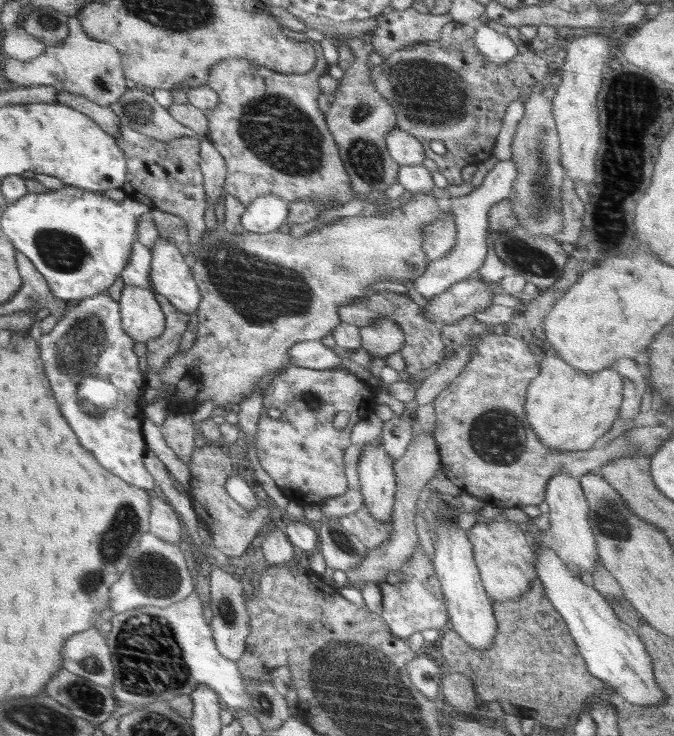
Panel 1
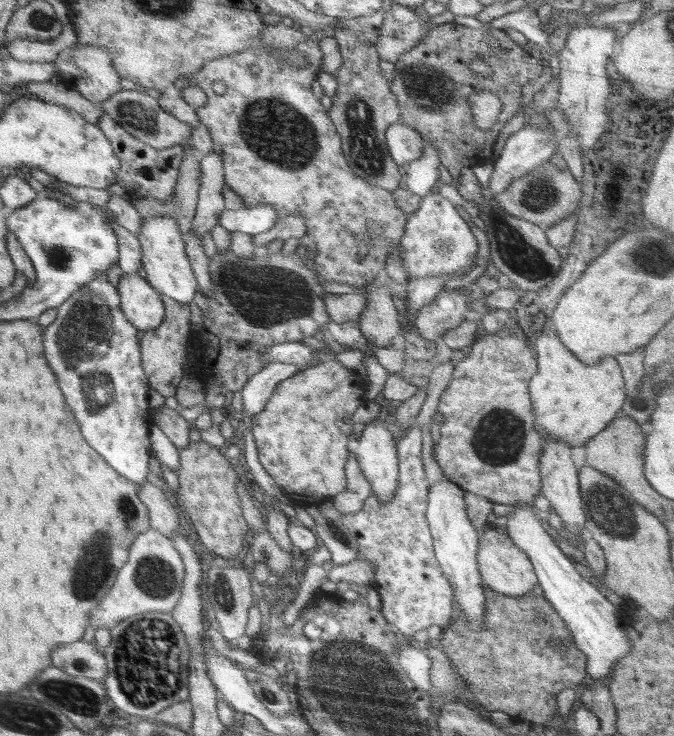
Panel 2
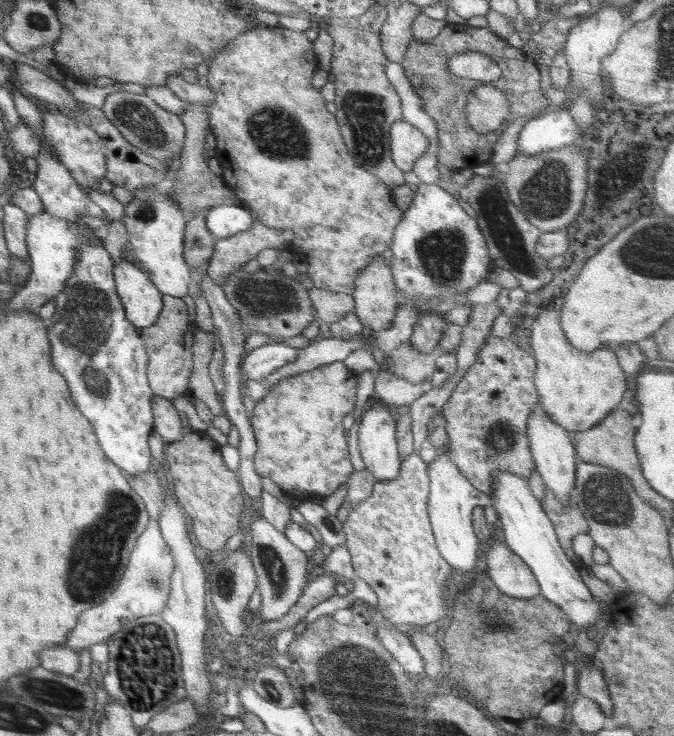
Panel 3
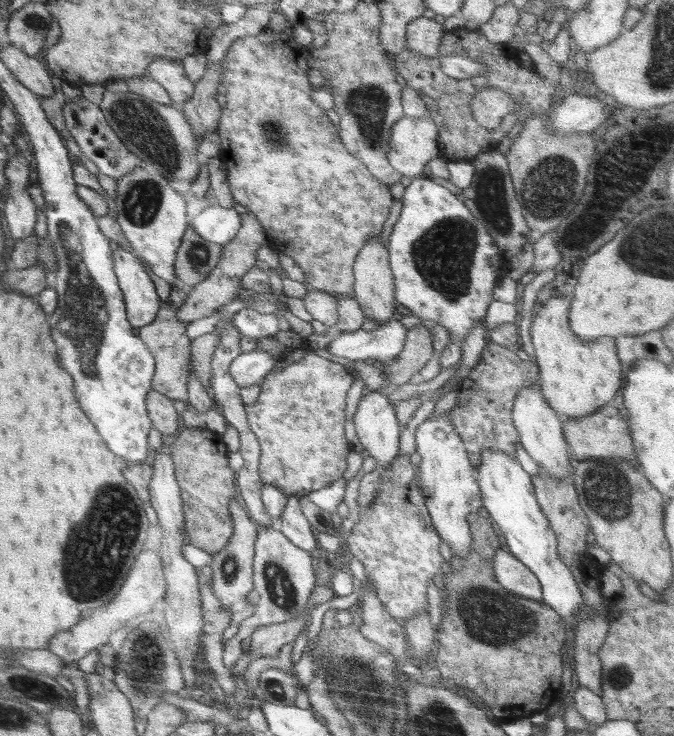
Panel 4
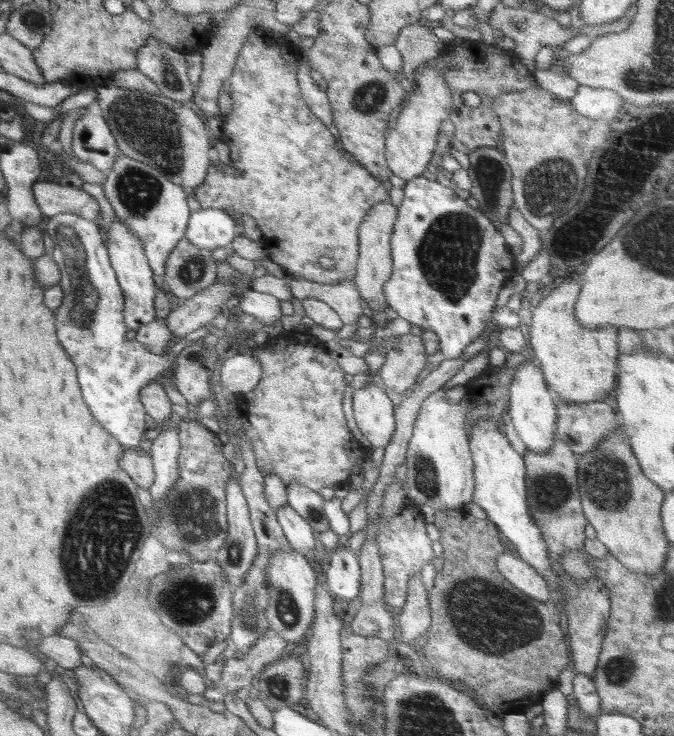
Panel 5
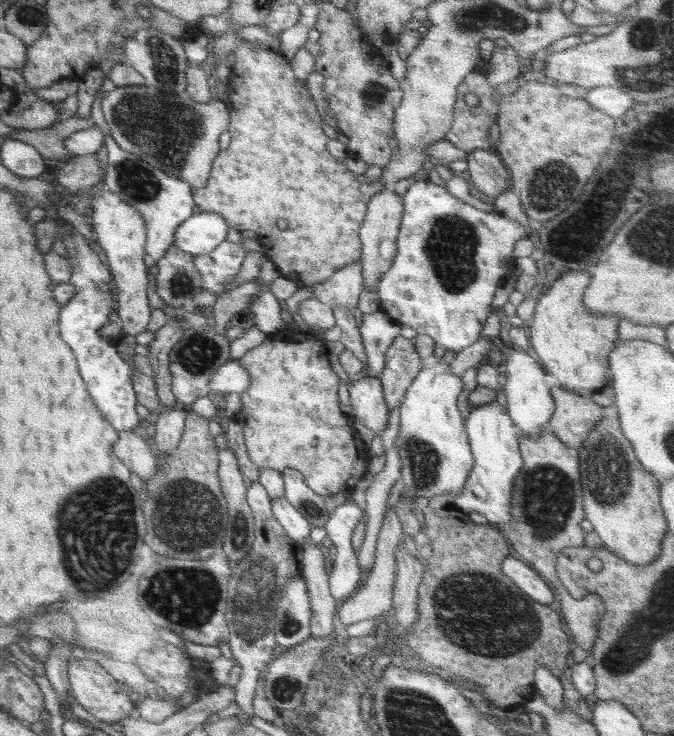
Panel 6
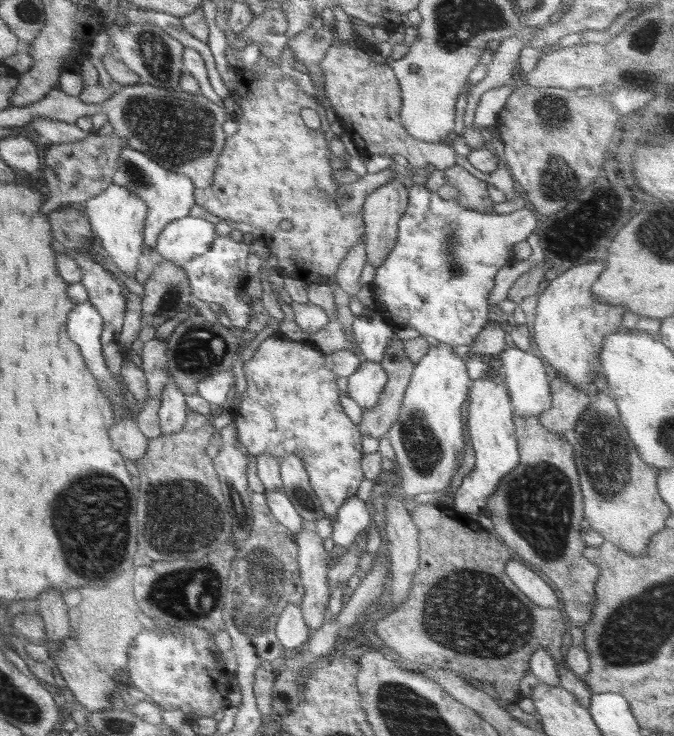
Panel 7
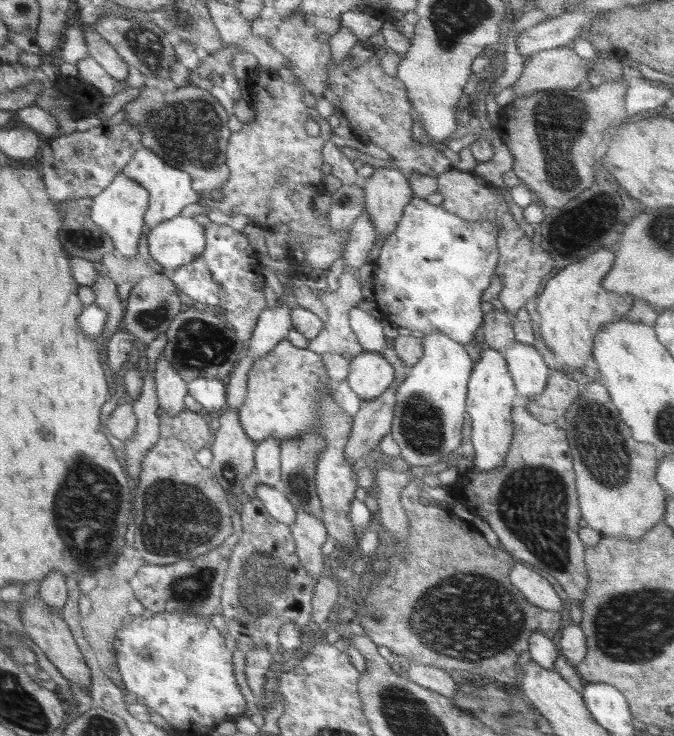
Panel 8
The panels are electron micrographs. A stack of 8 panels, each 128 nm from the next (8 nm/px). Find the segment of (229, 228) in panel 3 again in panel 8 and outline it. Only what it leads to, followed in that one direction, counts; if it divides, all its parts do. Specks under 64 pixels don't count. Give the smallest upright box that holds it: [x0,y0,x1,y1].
[147,216,206,273]

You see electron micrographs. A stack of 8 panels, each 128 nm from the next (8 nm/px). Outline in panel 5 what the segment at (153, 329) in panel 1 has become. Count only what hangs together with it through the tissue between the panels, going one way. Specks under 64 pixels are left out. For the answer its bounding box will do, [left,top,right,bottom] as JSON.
[103,218,157,330]

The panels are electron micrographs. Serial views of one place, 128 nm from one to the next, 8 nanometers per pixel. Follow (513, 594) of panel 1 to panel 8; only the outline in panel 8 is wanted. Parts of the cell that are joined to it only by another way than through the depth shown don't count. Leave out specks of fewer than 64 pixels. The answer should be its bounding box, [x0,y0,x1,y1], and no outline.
[510,562,562,611]

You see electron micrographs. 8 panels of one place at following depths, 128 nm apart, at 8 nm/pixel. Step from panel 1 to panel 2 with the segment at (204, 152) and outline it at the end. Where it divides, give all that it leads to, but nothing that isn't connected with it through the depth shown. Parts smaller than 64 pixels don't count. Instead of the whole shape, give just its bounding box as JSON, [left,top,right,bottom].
[191,151,226,239]

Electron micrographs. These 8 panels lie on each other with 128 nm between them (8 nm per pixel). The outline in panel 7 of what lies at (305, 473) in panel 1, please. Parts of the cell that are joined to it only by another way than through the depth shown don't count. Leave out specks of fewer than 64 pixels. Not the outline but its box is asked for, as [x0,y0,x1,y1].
[234,336,363,522]

